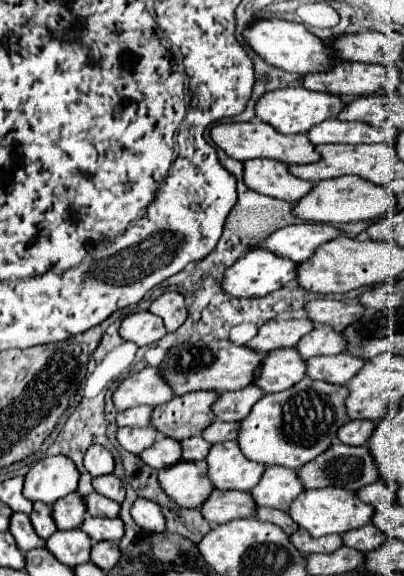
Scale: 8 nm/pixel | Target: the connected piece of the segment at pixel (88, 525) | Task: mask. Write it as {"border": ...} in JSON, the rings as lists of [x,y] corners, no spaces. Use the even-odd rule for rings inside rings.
{"border":[[[87,516],[79,528],[85,530],[85,534],[89,534],[93,544],[101,542],[101,540],[119,542],[119,538],[123,536],[123,522],[119,518],[91,518],[91,516]]]}

